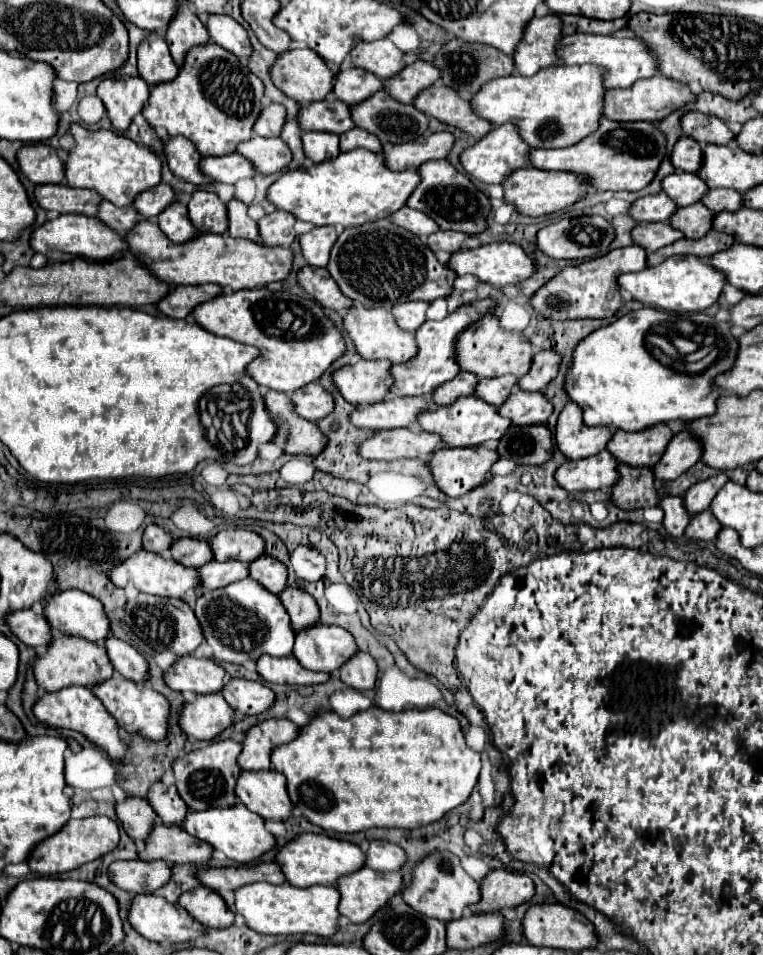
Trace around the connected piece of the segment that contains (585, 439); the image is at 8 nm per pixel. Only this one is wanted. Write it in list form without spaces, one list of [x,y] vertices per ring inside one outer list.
[[[575,402],[565,404],[555,428],[557,448],[569,460],[599,454],[607,446],[611,436],[613,432],[607,426],[585,426],[581,418],[581,408]]]

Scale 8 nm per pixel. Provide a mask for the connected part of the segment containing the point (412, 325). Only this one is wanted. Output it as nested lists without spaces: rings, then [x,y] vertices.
[[[405,302],[405,304],[395,304],[391,308],[391,314],[397,322],[399,328],[407,332],[415,332],[423,322],[425,322],[425,310],[427,302]]]

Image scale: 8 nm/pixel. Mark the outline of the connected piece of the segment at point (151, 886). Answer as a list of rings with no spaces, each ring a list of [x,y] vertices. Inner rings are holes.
[[[127,860],[113,862],[109,866],[109,878],[129,894],[153,894],[157,888],[165,886],[169,880],[169,864],[163,860],[143,862],[143,860]]]

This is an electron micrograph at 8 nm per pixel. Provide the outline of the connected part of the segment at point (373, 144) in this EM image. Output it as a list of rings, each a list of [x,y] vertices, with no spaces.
[[[351,128],[349,132],[341,134],[341,152],[349,152],[355,148],[365,148],[371,152],[381,152],[381,142],[377,136],[361,130],[361,128]]]

